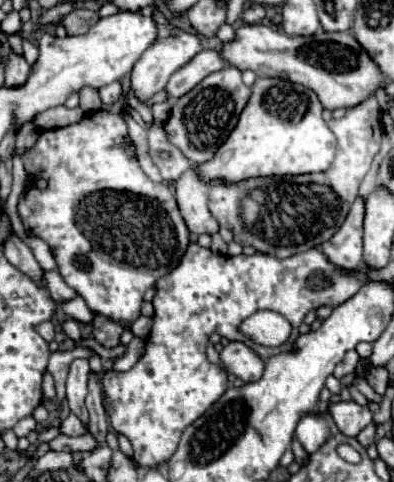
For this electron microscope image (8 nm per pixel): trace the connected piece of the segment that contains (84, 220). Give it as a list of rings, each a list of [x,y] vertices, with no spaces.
[[[105,110],[87,114],[81,122],[75,122],[75,124],[65,126],[65,128],[55,128],[55,130],[43,130],[43,132],[39,132],[39,140],[37,140],[35,148],[23,154],[23,162],[25,162],[25,170],[31,172],[31,174],[37,174],[41,178],[45,178],[47,186],[43,190],[31,188],[19,200],[19,214],[21,214],[21,220],[23,220],[25,228],[31,230],[31,234],[43,238],[51,246],[51,252],[53,252],[53,256],[57,260],[57,268],[59,268],[61,276],[65,278],[65,282],[71,288],[75,288],[79,292],[79,296],[83,296],[83,300],[87,302],[87,306],[91,308],[91,312],[99,312],[99,314],[103,314],[103,316],[107,316],[107,318],[111,318],[115,322],[131,324],[131,322],[135,322],[141,316],[141,304],[143,304],[145,290],[151,284],[155,284],[155,280],[159,280],[161,276],[165,276],[167,272],[171,272],[171,270],[175,270],[179,266],[181,258],[185,256],[185,252],[189,248],[189,228],[187,228],[187,224],[183,224],[183,218],[179,216],[179,208],[177,208],[173,190],[167,184],[163,184],[163,182],[153,182],[139,168],[137,158],[125,154],[125,150],[121,148],[121,144],[123,144],[125,138],[127,138],[127,124],[125,124],[125,120],[121,116],[115,116],[115,114],[105,112]]]

